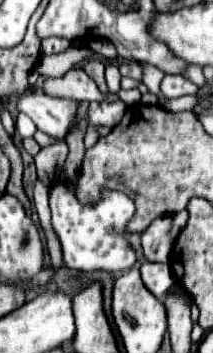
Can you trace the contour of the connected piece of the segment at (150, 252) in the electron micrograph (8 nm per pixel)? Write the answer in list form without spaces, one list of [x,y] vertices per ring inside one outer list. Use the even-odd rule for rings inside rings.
[[[161,215],[161,217],[157,217],[157,221],[153,221],[145,229],[145,233],[141,237],[141,247],[143,247],[147,261],[151,261],[151,263],[169,261],[169,253],[173,247],[171,227],[173,227],[173,215]]]

